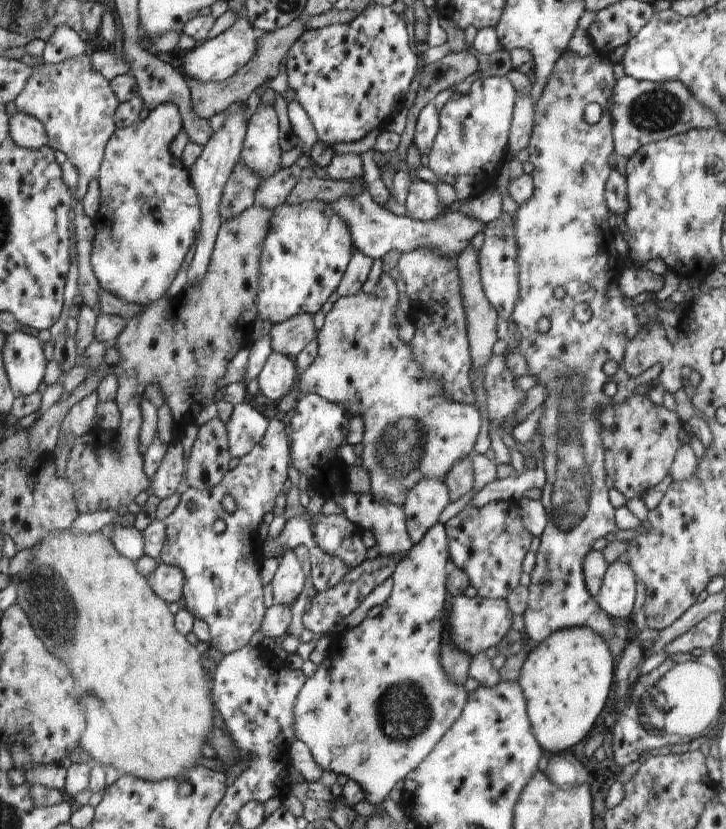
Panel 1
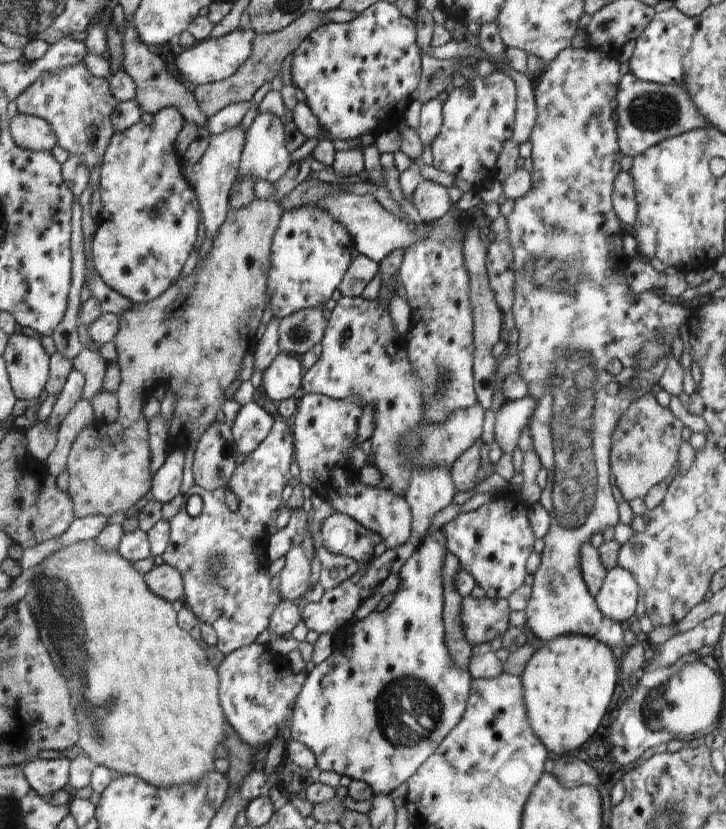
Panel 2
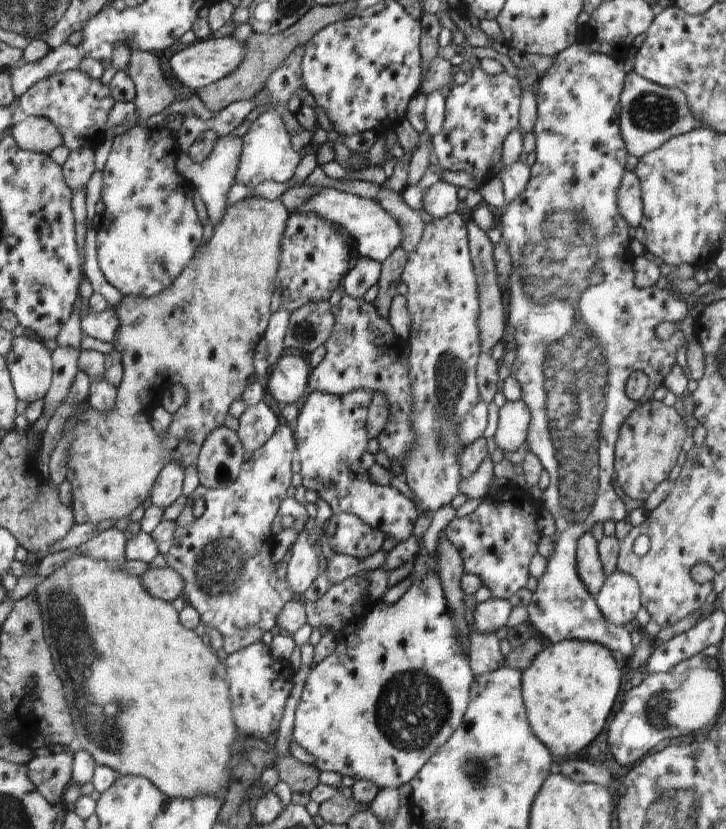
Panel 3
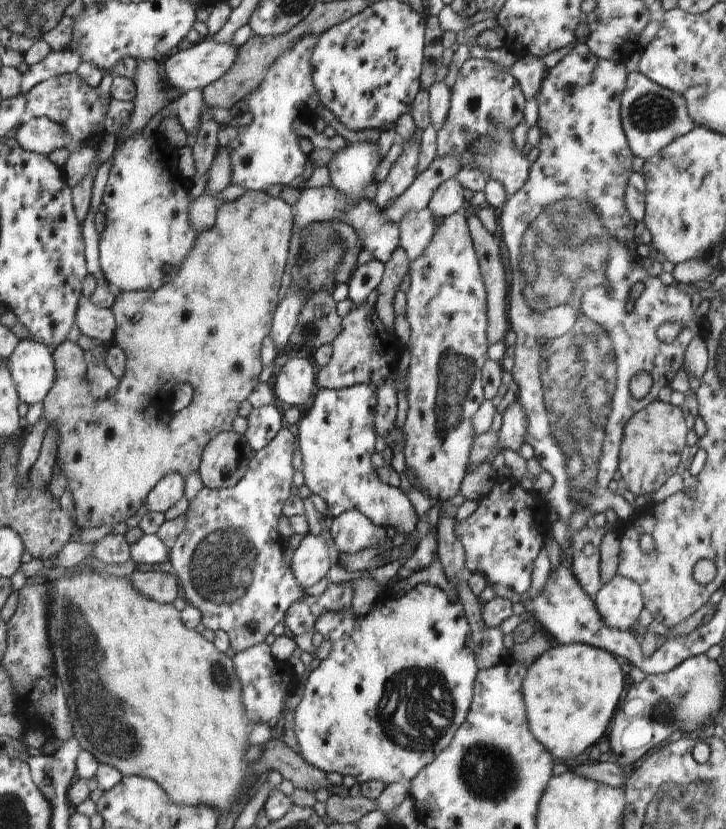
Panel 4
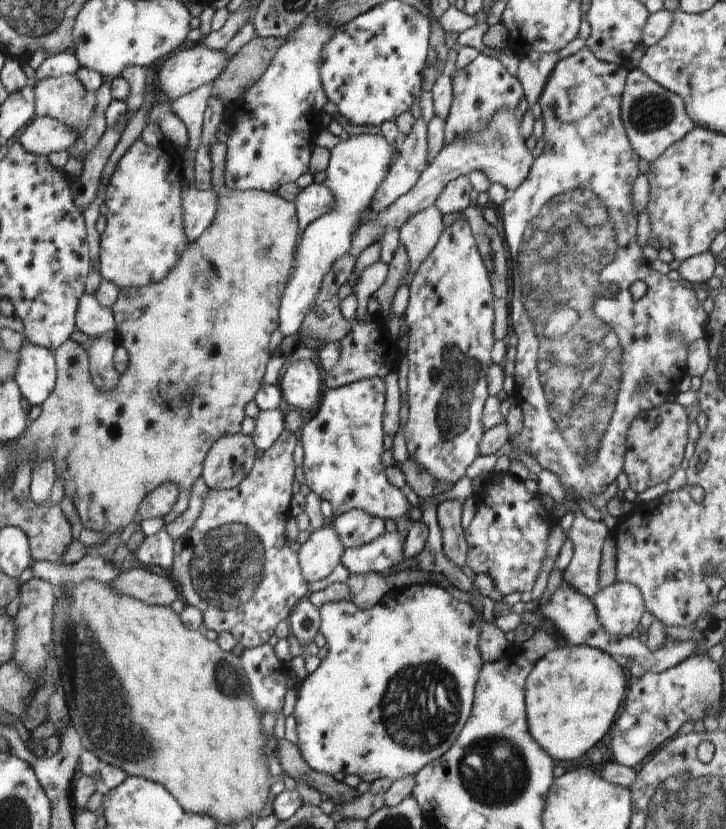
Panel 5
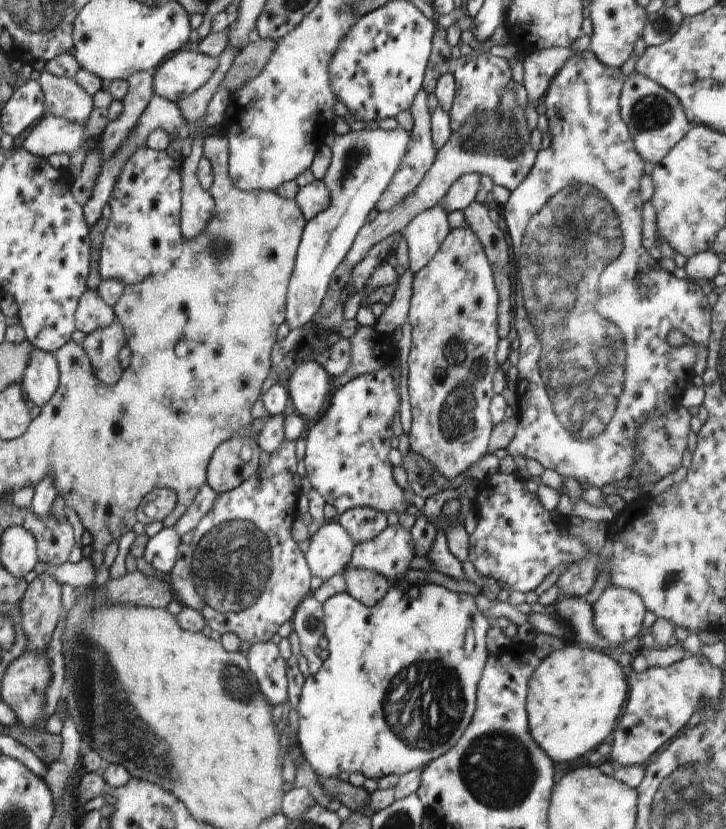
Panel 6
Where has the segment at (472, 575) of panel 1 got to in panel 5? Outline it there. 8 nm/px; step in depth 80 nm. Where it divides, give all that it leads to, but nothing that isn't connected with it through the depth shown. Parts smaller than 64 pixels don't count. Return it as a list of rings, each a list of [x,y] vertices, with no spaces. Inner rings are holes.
[[[512,473],[496,474],[484,494],[477,497],[475,517],[464,531],[468,568],[476,574],[488,574],[503,597],[512,592],[530,592],[546,556],[546,540],[559,514],[546,509],[539,497],[536,492],[528,492],[523,480]]]

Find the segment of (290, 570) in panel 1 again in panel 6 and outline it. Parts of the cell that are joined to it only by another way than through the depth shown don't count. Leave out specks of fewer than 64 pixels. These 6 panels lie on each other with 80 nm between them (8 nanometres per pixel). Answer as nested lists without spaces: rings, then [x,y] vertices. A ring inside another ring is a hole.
[[[325,522],[309,540],[304,558],[312,576],[325,581],[347,567],[355,542],[339,522]]]

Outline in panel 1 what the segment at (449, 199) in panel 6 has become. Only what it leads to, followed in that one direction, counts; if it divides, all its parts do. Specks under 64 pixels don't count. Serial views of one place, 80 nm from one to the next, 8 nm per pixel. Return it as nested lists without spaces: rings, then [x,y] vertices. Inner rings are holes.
[[[414,179],[405,201],[407,217],[412,220],[430,221],[440,217],[446,207],[440,202],[436,186]]]

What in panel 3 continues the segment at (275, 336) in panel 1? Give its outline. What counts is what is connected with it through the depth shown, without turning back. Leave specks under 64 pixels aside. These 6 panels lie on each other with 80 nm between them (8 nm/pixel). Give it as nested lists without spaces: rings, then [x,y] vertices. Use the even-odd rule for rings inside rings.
[[[328,300],[306,303],[290,313],[284,348],[312,352],[328,340],[334,326],[334,315]]]

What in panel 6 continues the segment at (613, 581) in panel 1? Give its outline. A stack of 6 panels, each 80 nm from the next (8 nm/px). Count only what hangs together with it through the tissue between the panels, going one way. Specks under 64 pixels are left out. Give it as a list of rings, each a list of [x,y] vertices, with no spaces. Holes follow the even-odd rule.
[[[614,585],[598,597],[592,608],[595,629],[614,646],[638,635],[647,611],[637,592]]]

